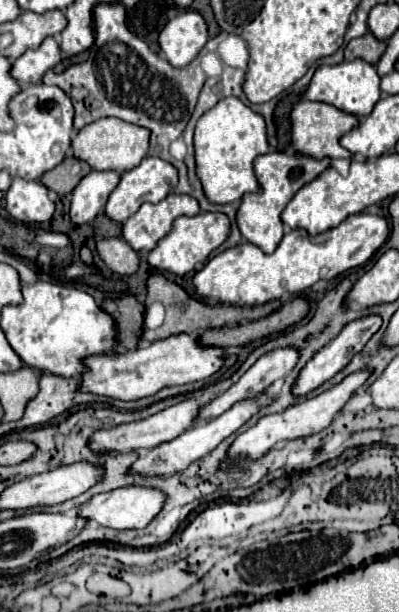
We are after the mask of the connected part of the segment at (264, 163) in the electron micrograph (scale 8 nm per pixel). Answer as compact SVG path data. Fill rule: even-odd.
M267 153L259 155L253 163L255 177L259 181L261 191L259 193L247 193L241 199L241 205L237 209L237 227L241 235L257 245L263 253L273 253L283 237L283 223L281 223L281 211L287 207L287 203L293 199L293 195L313 179L317 179L325 169L329 169L331 159L311 159L297 153Z

